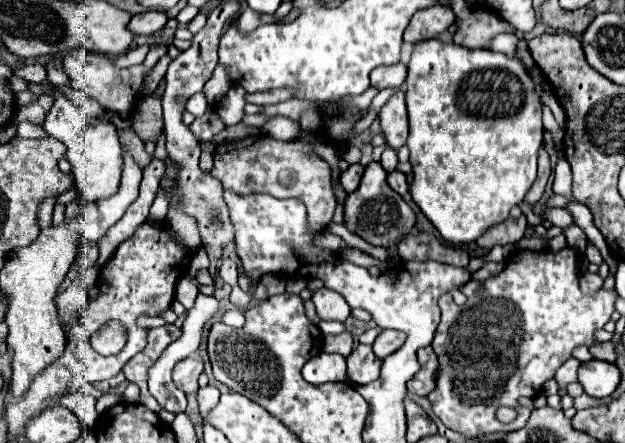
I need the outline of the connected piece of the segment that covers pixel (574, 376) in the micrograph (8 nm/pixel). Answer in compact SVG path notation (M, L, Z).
M574 357L567 360L555 373L554 379L559 385L559 392L566 390L568 384L578 381L578 369L581 363Z

